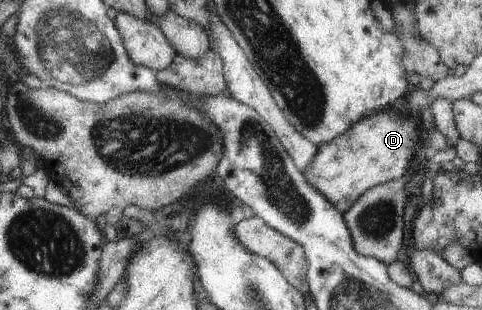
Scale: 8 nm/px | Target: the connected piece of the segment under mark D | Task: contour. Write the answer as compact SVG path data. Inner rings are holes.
M396 106L384 107L378 114L372 112L363 116L358 123L336 135L329 143L316 147L316 154L304 168L303 176L341 213L346 212L370 186L406 174L406 166L414 156L416 138L418 128L412 116L406 116Z

